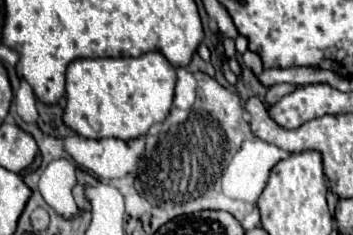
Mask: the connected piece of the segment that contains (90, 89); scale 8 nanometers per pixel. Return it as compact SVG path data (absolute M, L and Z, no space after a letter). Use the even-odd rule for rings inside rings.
M157 51L145 53L141 57L121 57L121 59L75 59L67 67L69 83L65 89L65 109L63 109L63 123L73 129L77 135L87 139L135 139L145 135L155 123L161 123L173 103L173 91L177 73L173 65Z

